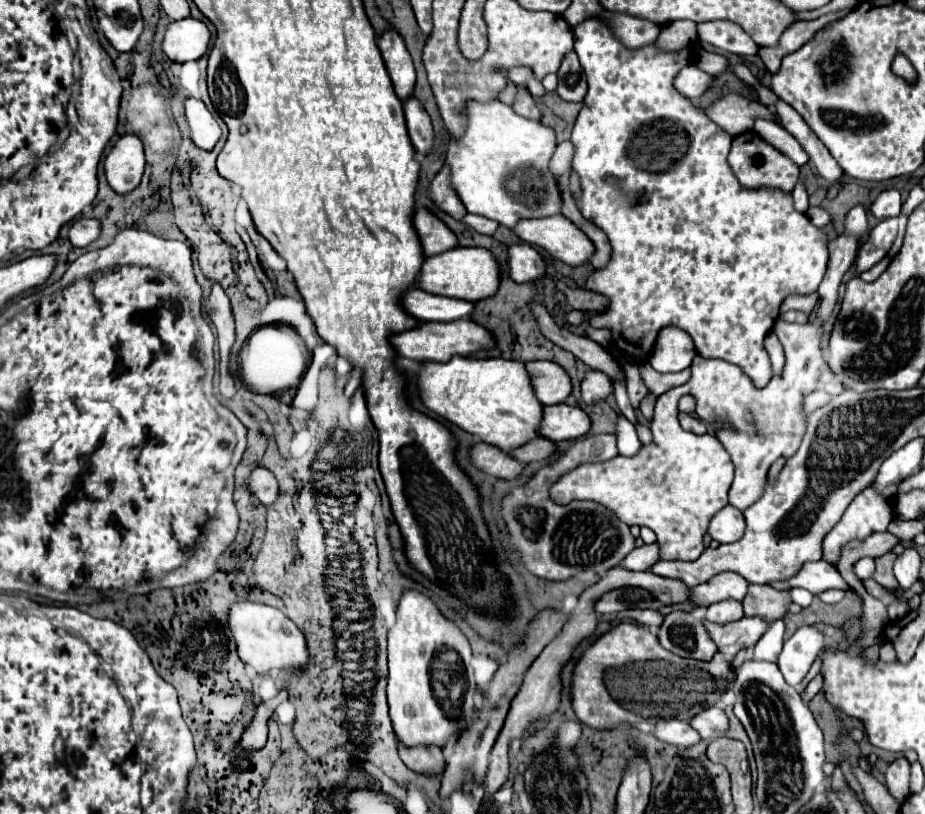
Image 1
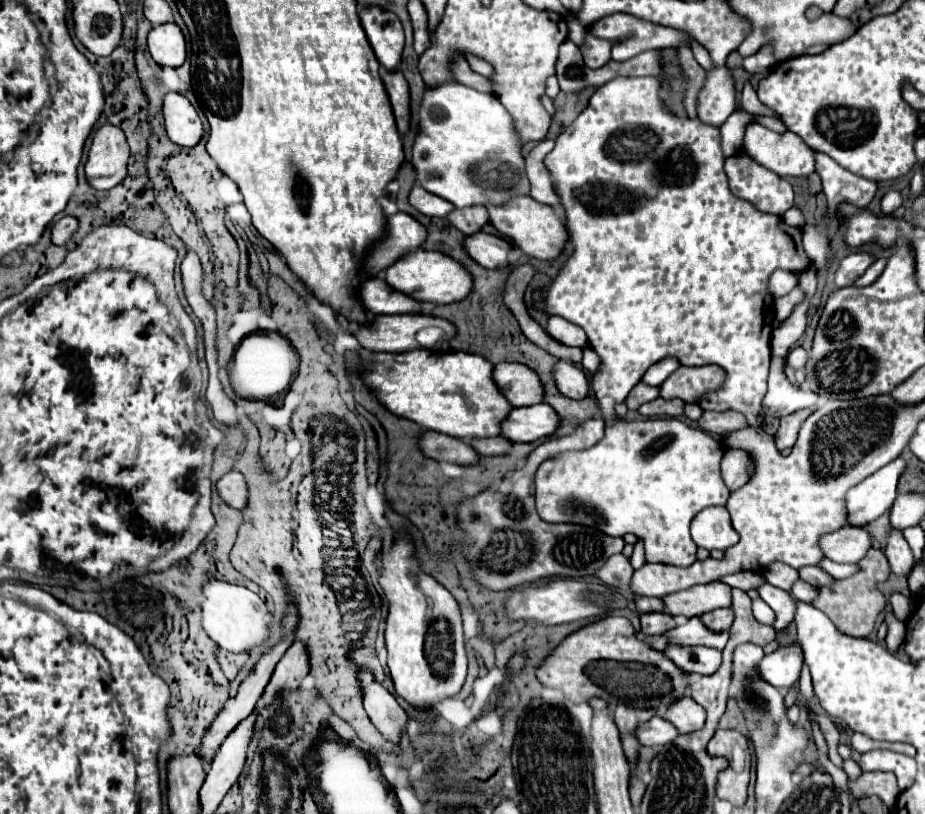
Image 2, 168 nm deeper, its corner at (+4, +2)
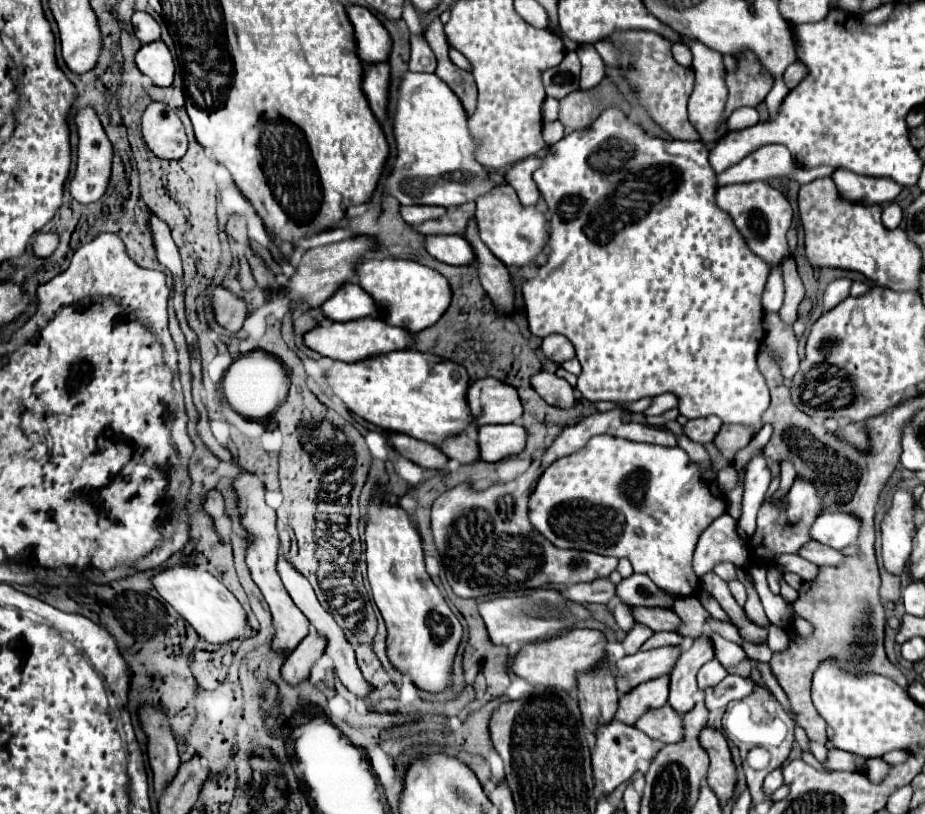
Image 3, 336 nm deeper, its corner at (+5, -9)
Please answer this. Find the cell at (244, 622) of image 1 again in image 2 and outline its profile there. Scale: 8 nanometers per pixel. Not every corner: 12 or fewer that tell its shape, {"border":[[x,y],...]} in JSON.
{"border":[[245,586],[201,592],[203,628],[227,652],[269,640],[269,610]]}

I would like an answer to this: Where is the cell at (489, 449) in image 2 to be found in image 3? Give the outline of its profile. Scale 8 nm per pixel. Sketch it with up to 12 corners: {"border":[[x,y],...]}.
{"border":[[466,431],[440,449],[458,463],[478,461],[476,439]]}

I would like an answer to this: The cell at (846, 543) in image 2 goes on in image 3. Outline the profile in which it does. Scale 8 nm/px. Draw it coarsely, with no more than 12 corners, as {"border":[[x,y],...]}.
{"border":[[816,541],[798,551],[814,565],[840,565],[844,555]]}

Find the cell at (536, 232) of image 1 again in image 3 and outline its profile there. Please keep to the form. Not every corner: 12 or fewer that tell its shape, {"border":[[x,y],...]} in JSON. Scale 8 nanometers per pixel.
{"border":[[508,183],[476,201],[480,239],[506,267],[544,249],[546,217]]}

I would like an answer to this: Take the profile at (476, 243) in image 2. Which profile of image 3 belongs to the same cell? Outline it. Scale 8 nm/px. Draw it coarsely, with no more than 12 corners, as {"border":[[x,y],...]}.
{"border":[[426,235],[424,249],[448,265],[472,265],[462,235]]}

